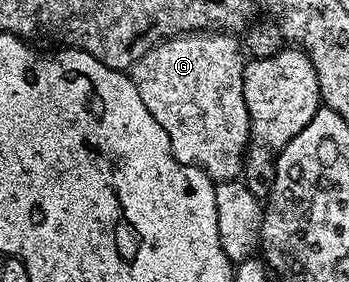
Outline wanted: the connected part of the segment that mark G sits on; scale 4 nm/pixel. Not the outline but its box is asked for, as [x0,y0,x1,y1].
[130,30,250,182]

